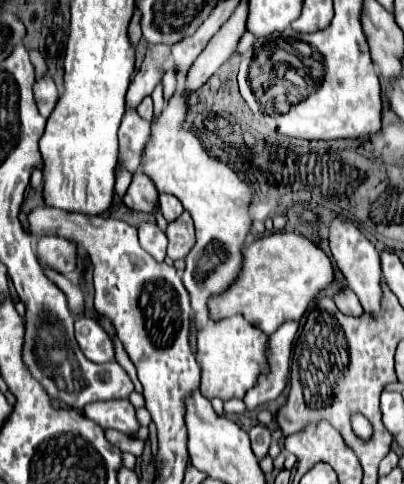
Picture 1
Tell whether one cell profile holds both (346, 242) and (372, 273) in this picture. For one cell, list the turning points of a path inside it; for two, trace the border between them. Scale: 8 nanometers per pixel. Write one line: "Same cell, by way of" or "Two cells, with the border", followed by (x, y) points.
Same cell, by way of (357, 264)

